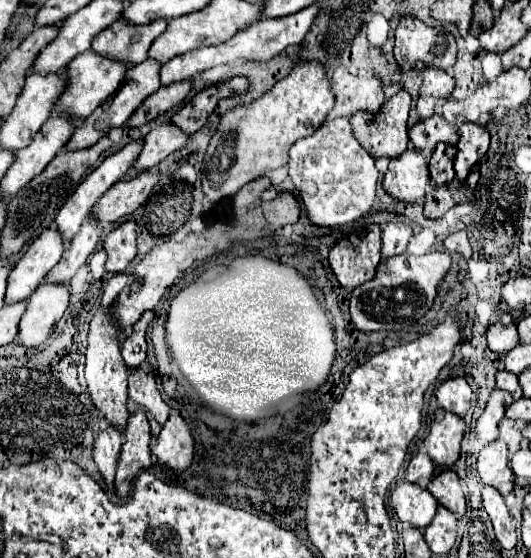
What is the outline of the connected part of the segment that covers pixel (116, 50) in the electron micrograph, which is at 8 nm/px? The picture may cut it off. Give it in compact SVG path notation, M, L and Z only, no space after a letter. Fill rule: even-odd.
M116 20L92 40L92 50L96 54L106 54L106 58L112 58L116 62L136 66L144 62L144 58L148 58L150 44L164 30L164 20L156 20L148 26L130 26L122 20Z

